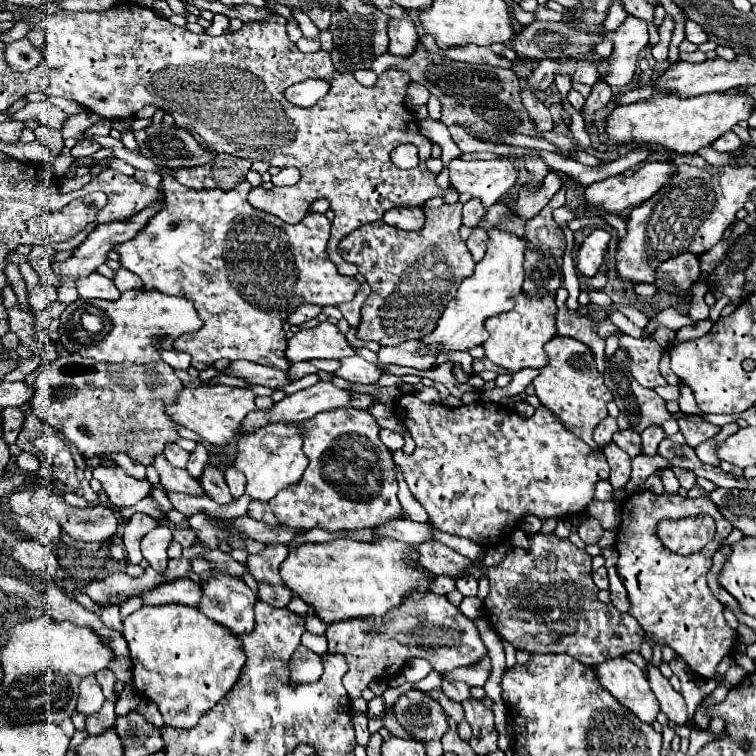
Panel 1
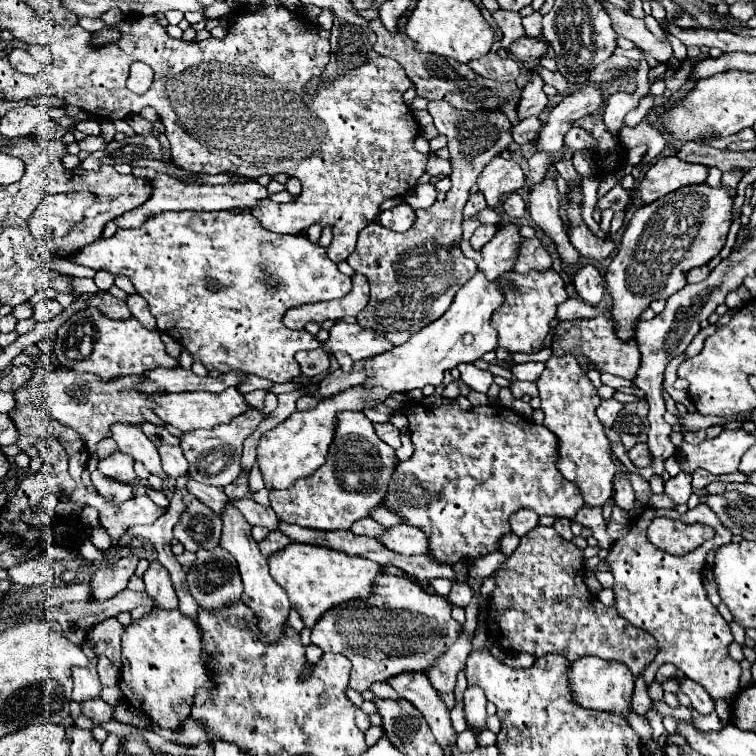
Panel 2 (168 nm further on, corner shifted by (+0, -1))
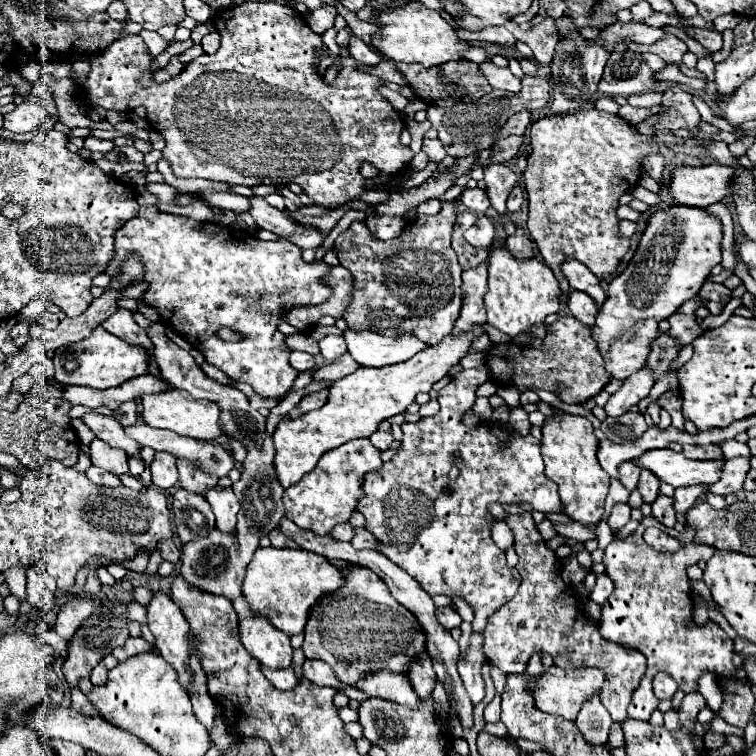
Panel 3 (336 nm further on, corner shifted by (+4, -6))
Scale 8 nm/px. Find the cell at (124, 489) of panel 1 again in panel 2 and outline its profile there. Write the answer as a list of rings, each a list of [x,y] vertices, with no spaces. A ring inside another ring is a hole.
[[[114,452],[112,456],[98,462],[98,470],[104,476],[108,476],[108,478],[112,478],[116,482],[122,482],[122,484],[138,486],[140,480],[138,480],[132,466],[134,466],[134,460],[130,456],[126,456],[126,454],[122,454],[122,452]]]

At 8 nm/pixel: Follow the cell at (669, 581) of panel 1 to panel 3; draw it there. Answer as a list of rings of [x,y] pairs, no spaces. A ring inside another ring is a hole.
[[[646,517],[624,541],[616,541],[614,537],[614,541],[608,545],[604,565],[606,575],[614,581],[614,593],[608,597],[608,603],[604,603],[598,623],[598,631],[606,641],[636,649],[646,657],[648,669],[638,689],[632,693],[632,701],[628,705],[628,717],[638,721],[648,721],[650,715],[658,709],[658,699],[652,691],[652,679],[658,671],[668,673],[684,693],[698,689],[698,677],[702,671],[724,677],[736,675],[736,667],[732,663],[732,639],[716,623],[708,621],[704,627],[692,623],[686,627],[686,621],[692,619],[692,589],[688,583],[686,567],[696,565],[700,559],[708,559],[716,549],[692,541],[694,535],[688,531],[688,527],[680,535],[674,529],[660,527],[664,533],[678,537],[683,548],[673,553],[654,551],[642,539],[646,527],[660,527],[660,523],[652,517]]]

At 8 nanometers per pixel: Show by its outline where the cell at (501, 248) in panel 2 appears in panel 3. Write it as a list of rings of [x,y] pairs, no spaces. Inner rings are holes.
[[[486,263],[462,273],[462,309],[452,329],[454,337],[486,323],[486,311],[482,301],[484,293],[486,293]]]

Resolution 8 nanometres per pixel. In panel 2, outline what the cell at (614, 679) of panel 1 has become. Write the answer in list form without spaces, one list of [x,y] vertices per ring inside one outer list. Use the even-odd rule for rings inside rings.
[[[580,658],[572,662],[570,670],[572,680],[572,694],[576,694],[576,702],[580,706],[588,706],[592,710],[604,710],[608,714],[630,716],[632,714],[632,694],[634,694],[634,676],[618,660],[602,660],[602,658]]]

